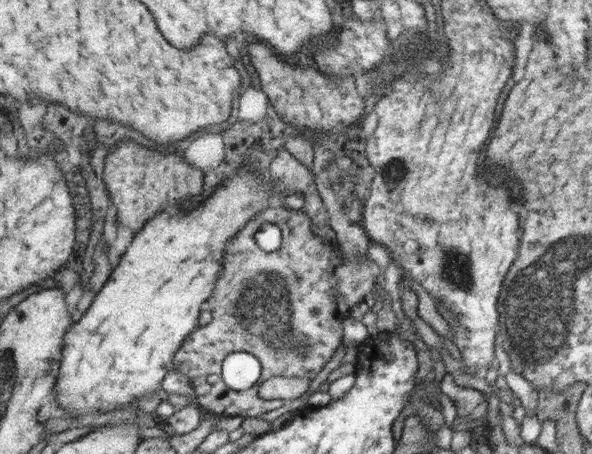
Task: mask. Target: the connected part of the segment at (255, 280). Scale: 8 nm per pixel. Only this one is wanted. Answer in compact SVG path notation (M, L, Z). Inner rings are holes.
M280 206L267 208L247 222L231 247L227 246L227 263L215 283L214 293L203 303L205 310L212 313L213 320L200 327L187 339L187 347L181 347L173 359L174 370L187 376L193 385L200 409L215 416L260 417L261 414L281 407L284 400L265 400L259 397L259 386L263 381L275 377L307 377L313 380L317 373L334 355L342 344L343 323L350 318L351 307L363 303L365 296L371 294L377 277L381 275L379 265L370 257L363 260L347 260L341 252L339 243L323 242L323 237L313 230L310 215L301 210L291 210ZM263 223L273 223L281 229L282 243L279 249L264 252L257 242L255 233ZM309 342L311 347L301 351L299 344ZM235 351L245 351L254 355L261 364L259 381L246 390L231 390L222 381L222 365L226 355Z

